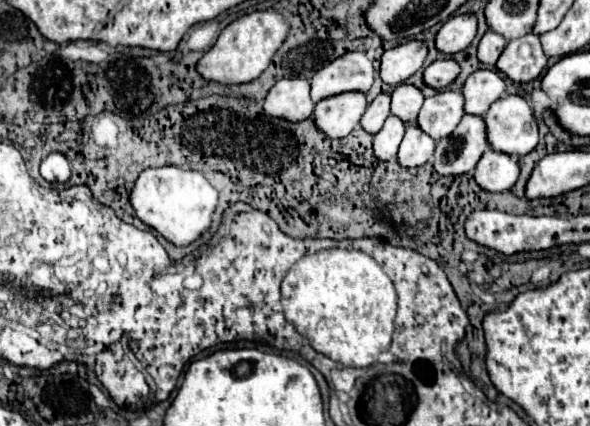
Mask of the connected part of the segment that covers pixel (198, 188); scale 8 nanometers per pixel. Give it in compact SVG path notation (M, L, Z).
M172 165L144 169L130 193L130 205L134 207L138 219L156 229L174 245L190 245L192 241L196 241L210 227L216 203L216 189L198 171Z

